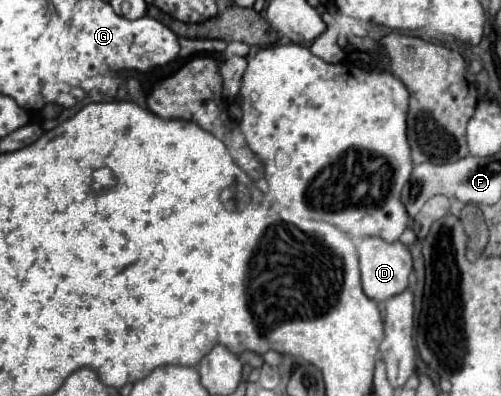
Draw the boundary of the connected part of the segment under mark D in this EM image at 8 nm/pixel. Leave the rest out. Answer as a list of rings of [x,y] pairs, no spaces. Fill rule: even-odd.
[[[366,237],[358,243],[358,255],[360,255],[362,289],[370,299],[382,303],[408,287],[408,277],[412,271],[412,255],[404,243],[400,241],[388,243],[382,237]]]

